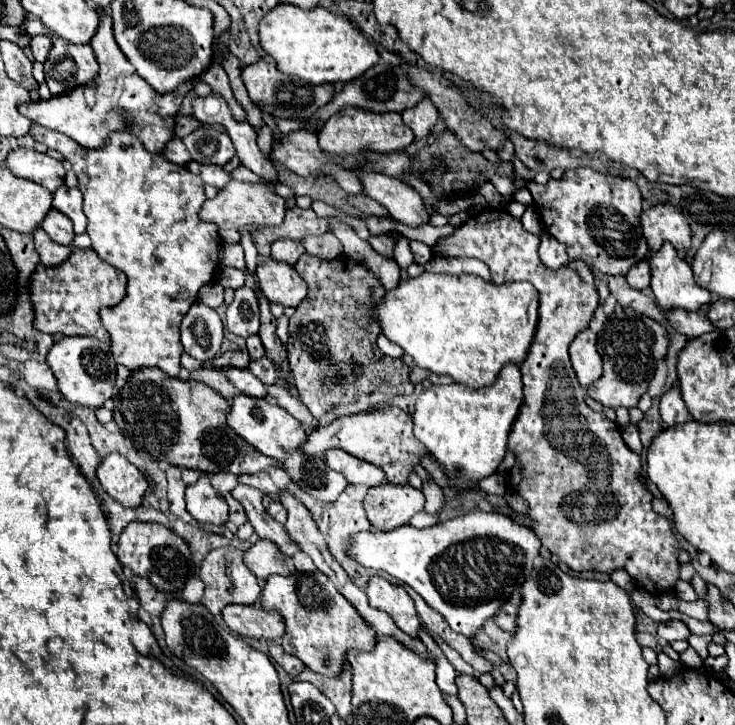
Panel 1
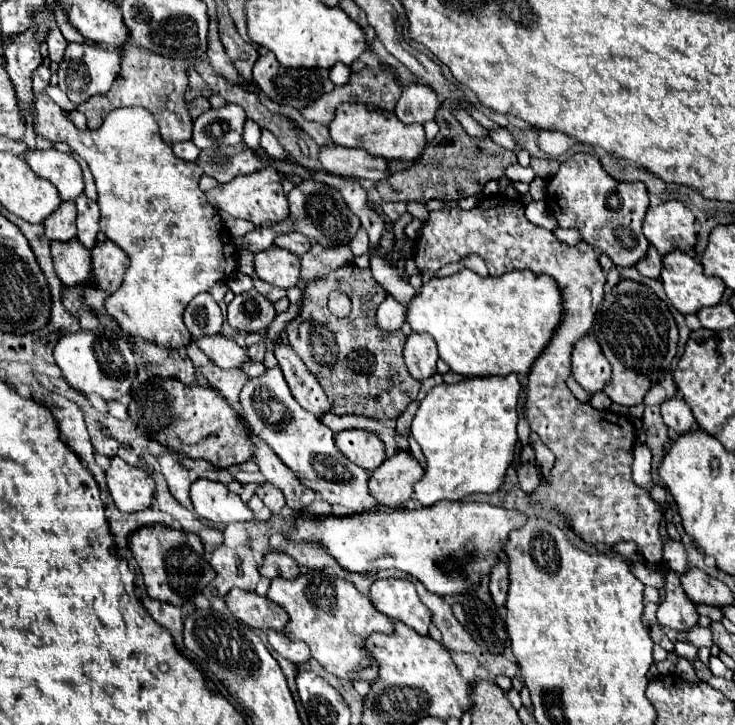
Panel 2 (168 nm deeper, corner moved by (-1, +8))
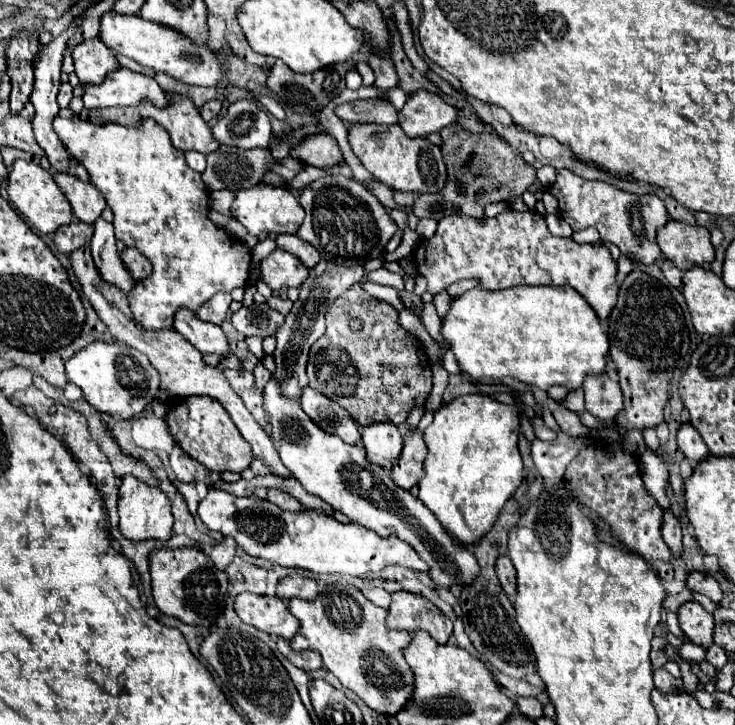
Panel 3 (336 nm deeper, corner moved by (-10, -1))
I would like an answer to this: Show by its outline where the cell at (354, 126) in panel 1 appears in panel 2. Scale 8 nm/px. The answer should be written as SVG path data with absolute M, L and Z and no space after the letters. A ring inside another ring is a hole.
M343 104L343 106L339 106L335 120L329 124L329 132L331 132L331 140L333 140L335 144L347 146L347 148L363 148L363 150L367 150L371 156L385 158L387 162L391 162L391 160L417 162L419 156L423 156L423 150L425 150L425 144L427 144L423 126L403 126L403 124L395 118L395 112L375 110L375 106L359 106L359 104Z

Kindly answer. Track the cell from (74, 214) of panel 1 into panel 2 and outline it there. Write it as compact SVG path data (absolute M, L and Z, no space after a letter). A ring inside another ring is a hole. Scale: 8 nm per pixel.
M81 194L77 198L77 238L85 248L95 248L97 244L97 232L99 232L99 206L95 202L91 202L85 194Z

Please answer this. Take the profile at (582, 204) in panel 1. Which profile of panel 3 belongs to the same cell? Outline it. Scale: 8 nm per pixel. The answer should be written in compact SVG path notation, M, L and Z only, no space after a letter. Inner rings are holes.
M570 169L558 171L558 179L548 191L558 199L558 215L572 227L572 231L582 231L586 227L596 227L600 239L618 245L620 253L636 263L652 265L662 257L656 243L656 229L668 223L668 213L656 195L634 195L616 189L604 181L588 181Z

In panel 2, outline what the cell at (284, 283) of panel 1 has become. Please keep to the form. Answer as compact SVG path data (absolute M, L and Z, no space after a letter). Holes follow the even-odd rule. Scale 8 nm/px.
M271 246L255 254L255 272L263 282L279 288L291 288L299 284L299 258L289 250Z

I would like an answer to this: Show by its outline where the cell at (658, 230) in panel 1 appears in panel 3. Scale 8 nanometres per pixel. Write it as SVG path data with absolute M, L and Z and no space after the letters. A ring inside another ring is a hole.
M670 219L664 227L660 227L656 239L664 257L682 271L690 269L692 265L710 263L714 259L710 233L700 225L686 225L682 221Z

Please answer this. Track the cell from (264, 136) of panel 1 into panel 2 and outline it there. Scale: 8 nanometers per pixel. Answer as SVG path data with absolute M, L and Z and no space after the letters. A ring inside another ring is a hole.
M265 168L265 170L249 174L249 176L233 178L227 184L215 186L205 196L211 202L211 206L215 206L217 210L223 210L223 212L231 214L233 218L249 220L255 226L263 226L267 222L281 222L289 216L289 202L287 202L287 196L283 194L281 176L277 174L275 168Z

